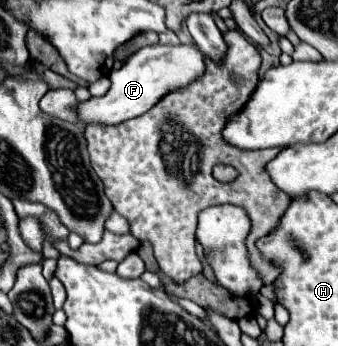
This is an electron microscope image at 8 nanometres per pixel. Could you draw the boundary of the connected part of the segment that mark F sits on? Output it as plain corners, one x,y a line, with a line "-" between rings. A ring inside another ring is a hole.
161,44
147,46
147,48
141,48
139,52
135,52
133,56
129,56
121,68
111,70
111,74
109,74
111,88
105,96
99,96
99,98
93,96
85,102
77,102
73,112
77,114
77,118
83,126
89,126
89,124
115,126
129,118
141,116
171,90
187,86
187,82
201,76
203,70
205,70
203,52
195,44
189,44
189,46
183,46
183,44
179,44
179,46
161,46

